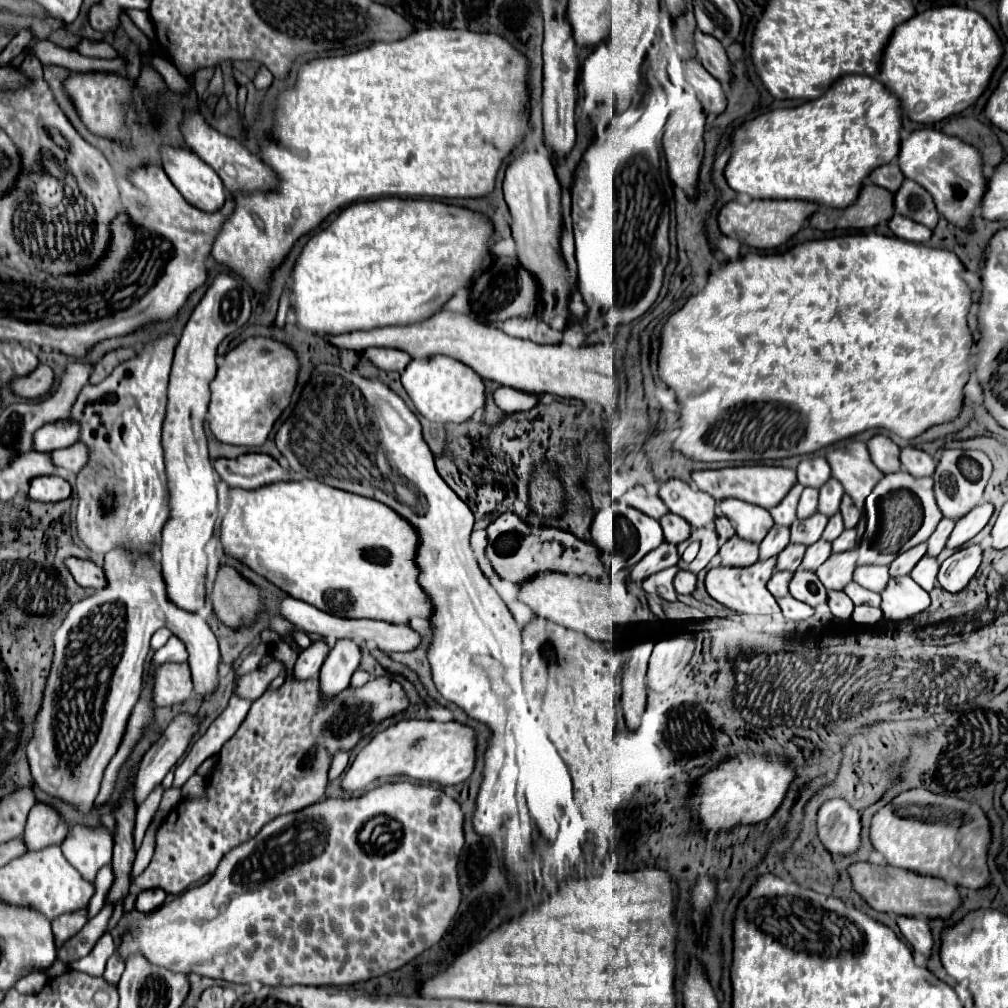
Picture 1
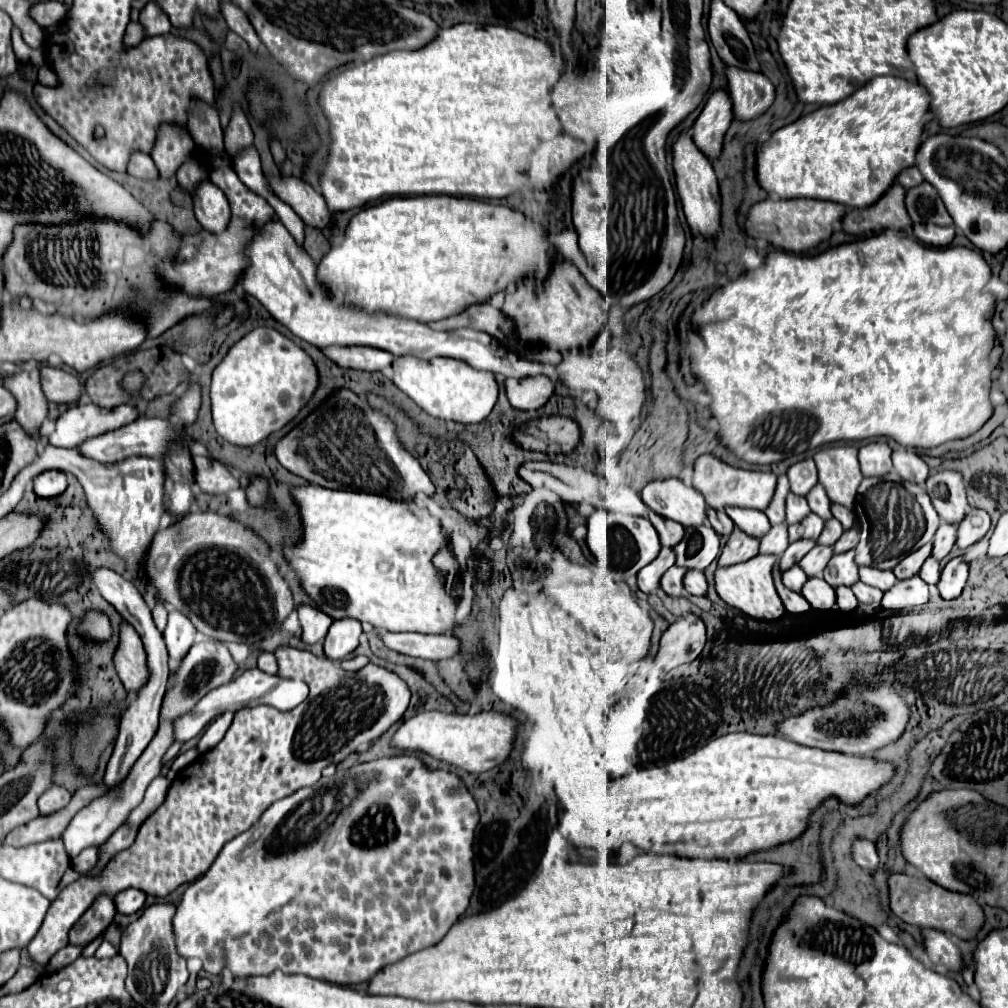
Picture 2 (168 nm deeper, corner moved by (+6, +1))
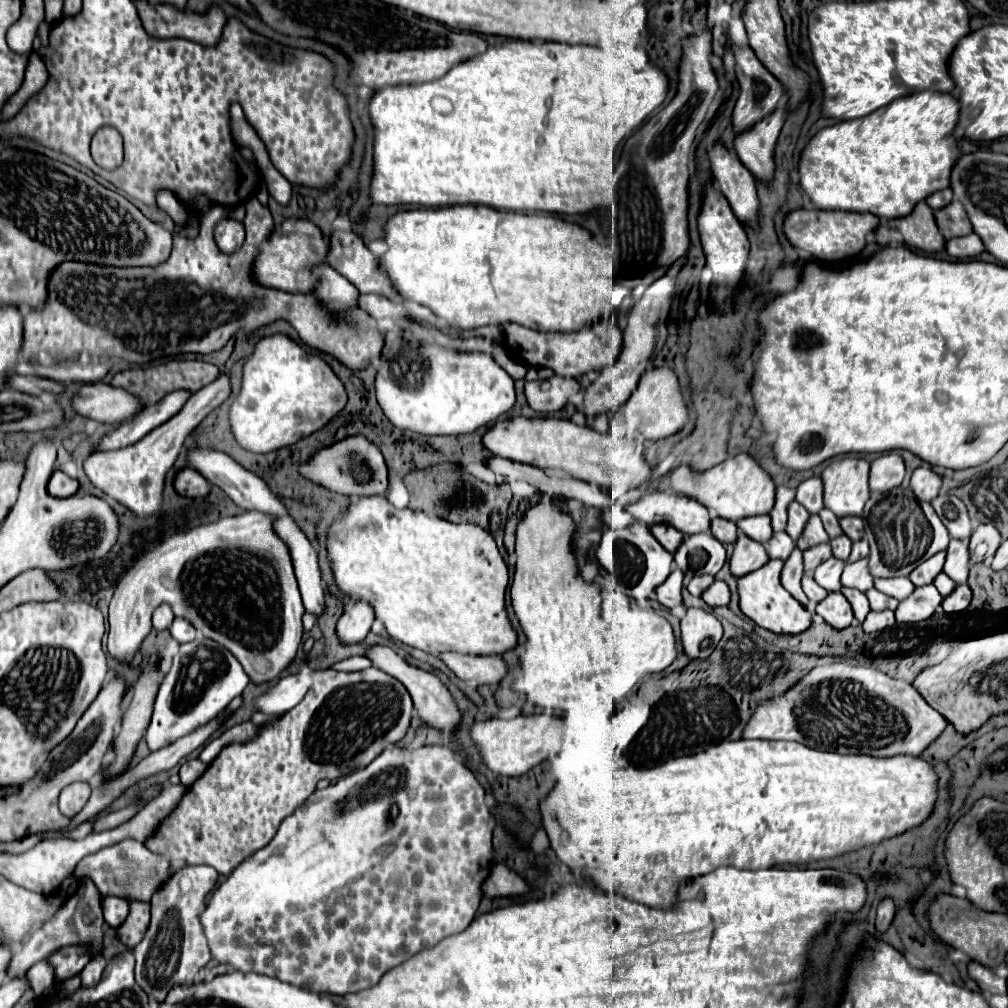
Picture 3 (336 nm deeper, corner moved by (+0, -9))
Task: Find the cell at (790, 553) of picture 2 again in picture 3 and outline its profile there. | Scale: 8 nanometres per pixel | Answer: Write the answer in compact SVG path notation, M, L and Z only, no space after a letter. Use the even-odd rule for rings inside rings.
M828 542L804 550L804 570L806 570L806 574L812 574L812 570L818 564L822 564L824 560L828 560L830 556L832 556L832 550L830 550L830 544Z

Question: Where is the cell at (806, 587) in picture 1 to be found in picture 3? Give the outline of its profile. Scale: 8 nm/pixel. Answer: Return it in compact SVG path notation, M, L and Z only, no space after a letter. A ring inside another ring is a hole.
M832 592L828 594L818 606L816 606L816 612L830 624L834 626L836 630L844 630L852 624L854 620L854 612L852 612L852 606L850 602L844 598L842 592Z

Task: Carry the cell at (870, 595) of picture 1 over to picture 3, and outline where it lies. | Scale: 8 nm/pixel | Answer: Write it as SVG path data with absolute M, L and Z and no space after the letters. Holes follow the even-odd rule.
M876 588L868 590L866 596L868 596L868 600L870 600L870 608L872 608L872 610L886 610L886 608L888 608L888 610L896 610L896 606L898 606L898 600L896 600L896 598L890 598L890 596L878 592Z

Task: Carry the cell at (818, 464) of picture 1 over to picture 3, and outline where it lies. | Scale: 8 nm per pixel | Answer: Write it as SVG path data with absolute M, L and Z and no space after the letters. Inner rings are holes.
M808 478L804 480L798 490L796 490L796 500L810 512L818 514L824 504L822 504L822 480L820 478Z

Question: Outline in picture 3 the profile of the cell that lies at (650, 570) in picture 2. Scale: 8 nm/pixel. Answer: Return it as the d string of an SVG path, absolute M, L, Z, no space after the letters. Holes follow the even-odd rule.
M674 570L670 574L670 578L666 578L666 582L656 590L656 596L658 596L658 602L664 604L666 608L674 608L674 606L680 606L682 604L682 572Z

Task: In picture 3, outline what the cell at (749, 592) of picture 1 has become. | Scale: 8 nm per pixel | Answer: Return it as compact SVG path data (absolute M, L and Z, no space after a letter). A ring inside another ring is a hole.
M768 560L762 568L756 572L750 572L742 578L738 578L738 594L740 594L740 610L752 618L760 628L766 628L774 634L800 634L810 628L812 624L812 612L808 612L790 592L784 590L780 584L780 570L784 562L782 560Z

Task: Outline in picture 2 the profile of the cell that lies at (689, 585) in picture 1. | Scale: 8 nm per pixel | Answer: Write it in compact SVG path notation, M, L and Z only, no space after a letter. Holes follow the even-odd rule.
M688 570L688 574L684 576L684 588L692 596L704 596L704 592L708 588L704 572L700 572L700 570Z

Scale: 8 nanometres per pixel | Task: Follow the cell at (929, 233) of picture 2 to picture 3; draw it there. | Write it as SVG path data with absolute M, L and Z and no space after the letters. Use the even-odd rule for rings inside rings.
M968 234L962 238L952 238L946 242L946 252L952 258L974 258L984 252L984 244L976 234Z

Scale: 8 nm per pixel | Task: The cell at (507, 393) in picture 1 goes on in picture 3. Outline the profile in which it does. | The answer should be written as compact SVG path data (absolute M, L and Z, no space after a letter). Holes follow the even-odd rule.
M552 376L548 380L526 382L526 398L532 410L536 412L556 412L564 408L564 404L580 392L580 384L574 378Z

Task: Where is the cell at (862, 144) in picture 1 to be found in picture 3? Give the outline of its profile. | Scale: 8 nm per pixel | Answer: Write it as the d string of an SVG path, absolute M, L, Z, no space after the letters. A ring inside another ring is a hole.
M924 90L894 100L864 118L820 130L800 160L800 186L822 210L870 212L878 218L908 216L914 204L950 186L950 168L958 162L954 128L958 98Z

